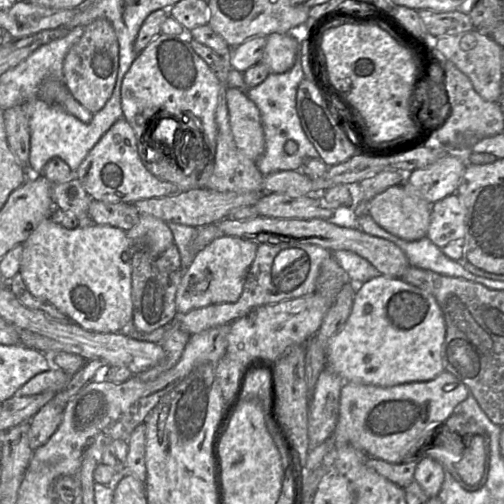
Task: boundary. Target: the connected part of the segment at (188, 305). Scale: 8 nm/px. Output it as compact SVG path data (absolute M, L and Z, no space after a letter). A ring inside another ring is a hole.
M222 235L197 253L179 282L175 298L177 312L186 314L213 304L236 302L242 294L257 246L238 237Z

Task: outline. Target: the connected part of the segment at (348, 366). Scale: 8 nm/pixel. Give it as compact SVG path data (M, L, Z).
M379 276L356 292L350 316L326 347L326 367L345 382L391 387L427 382L444 371L444 316L428 292L400 278Z

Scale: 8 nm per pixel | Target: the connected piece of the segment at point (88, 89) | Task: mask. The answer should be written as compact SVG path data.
M96 19L83 29L83 34L71 46L63 62L63 81L74 99L94 114L106 104L116 84L119 68L119 45L112 24Z

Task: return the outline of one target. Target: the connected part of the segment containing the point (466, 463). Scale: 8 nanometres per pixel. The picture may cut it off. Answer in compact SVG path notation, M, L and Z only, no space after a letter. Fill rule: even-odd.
M473 436L470 439L473 443L465 446L463 458L455 465L455 468L464 485L477 486L484 475L486 458L489 452L489 439L488 436L486 438Z

